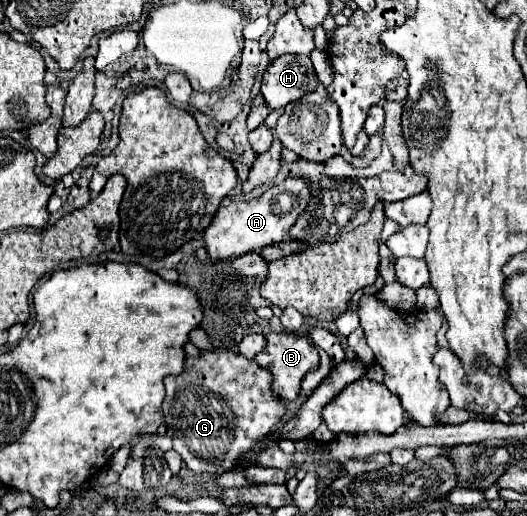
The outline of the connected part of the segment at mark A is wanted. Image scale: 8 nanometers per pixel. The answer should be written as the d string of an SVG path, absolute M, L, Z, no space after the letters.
M287 178L285 182L271 186L259 198L253 200L233 200L221 206L213 216L211 224L203 230L205 250L211 260L229 260L247 252L259 252L263 246L283 242L289 228L295 224L297 216L307 208L311 200L311 184L303 178Z

